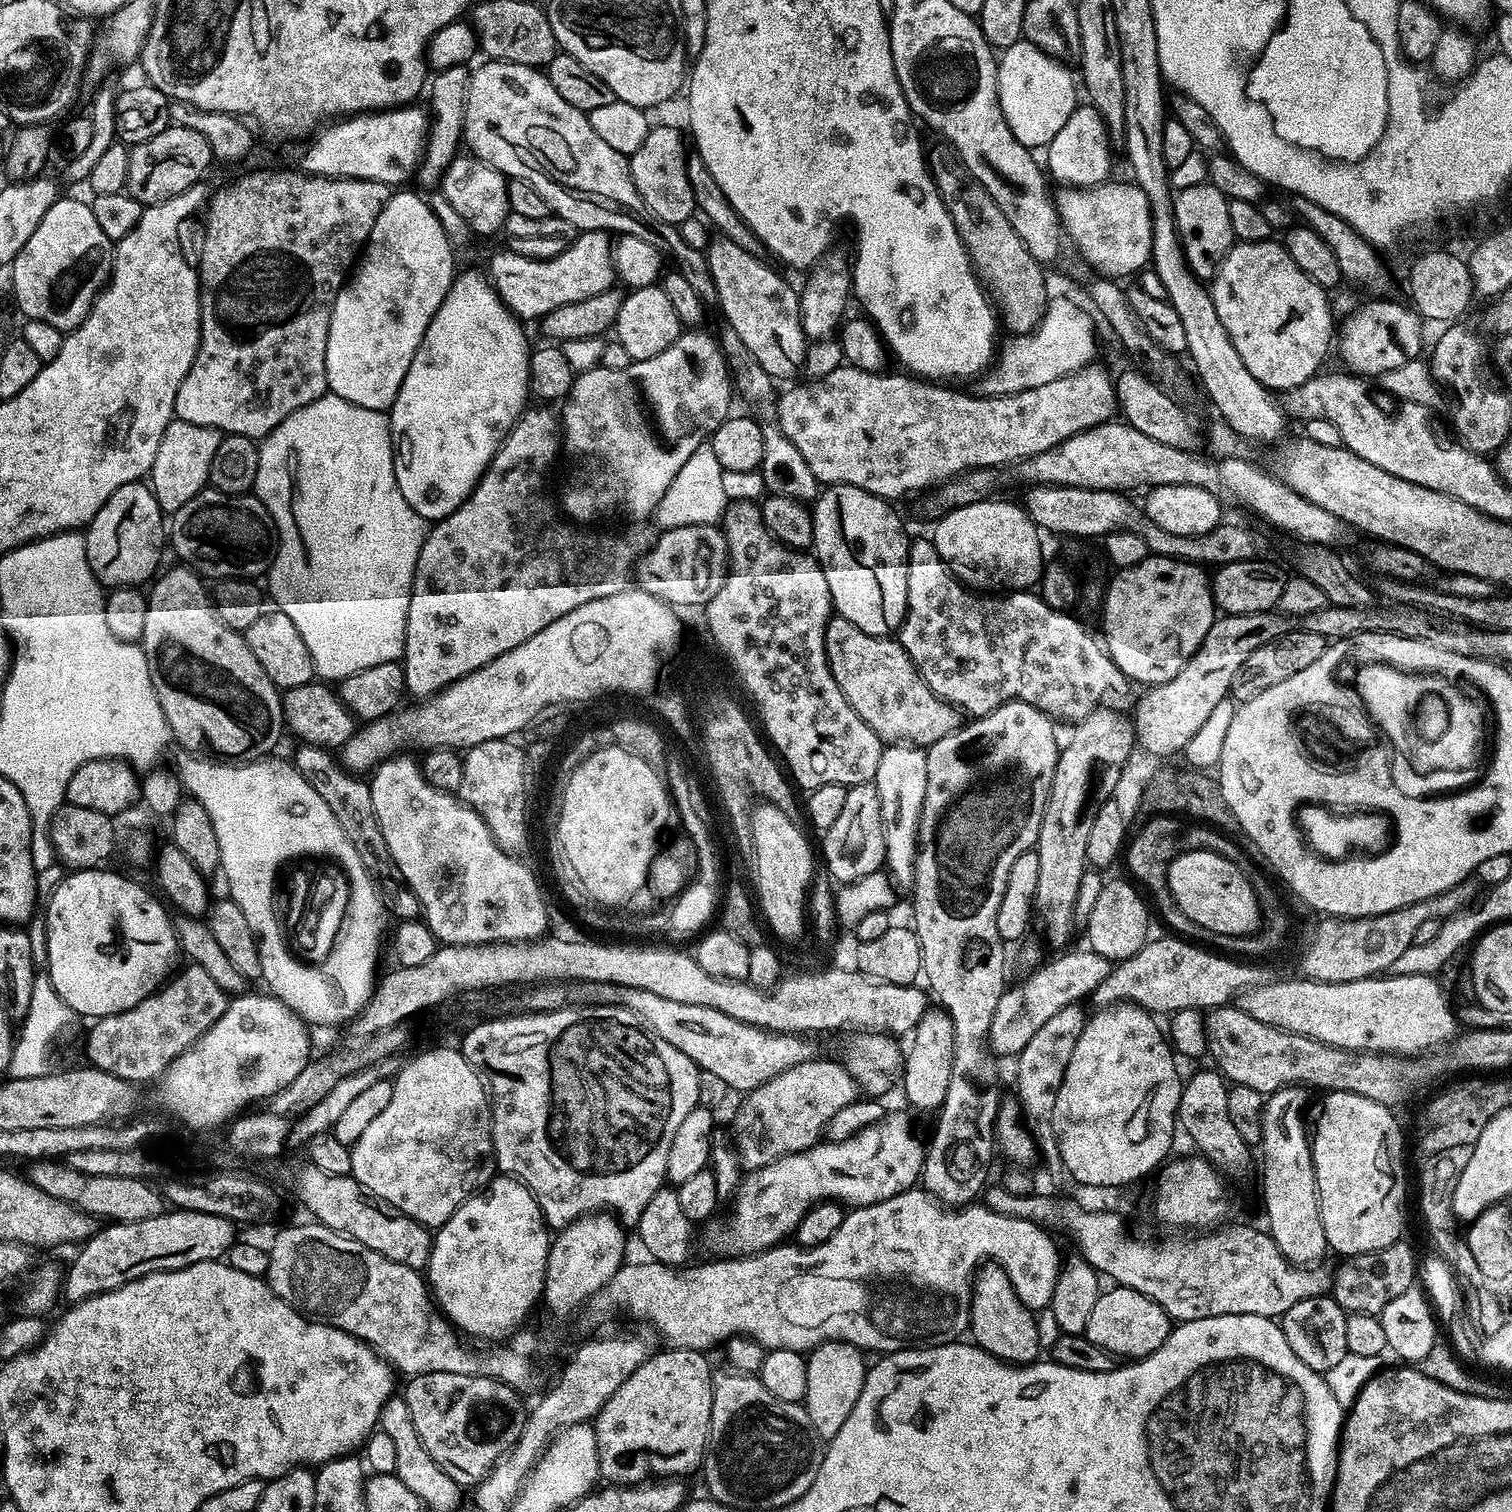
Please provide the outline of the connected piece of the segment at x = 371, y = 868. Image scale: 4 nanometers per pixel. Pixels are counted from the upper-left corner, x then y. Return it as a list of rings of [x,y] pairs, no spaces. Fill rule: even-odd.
[[[301,743],[299,747],[300,749],[290,756],[291,763],[295,764],[296,769],[304,775],[308,784],[314,786],[314,790],[318,790],[318,795],[326,801],[326,806],[330,806],[334,818],[338,818],[338,826],[346,830],[346,838],[350,838],[354,850],[358,850],[366,870],[374,877],[379,887],[385,909],[391,915],[393,912],[397,921],[417,919],[422,912],[420,903],[408,889],[408,885],[397,875],[396,865],[392,863],[392,857],[384,848],[384,839],[374,814],[374,802],[370,798],[368,780],[349,772],[328,748],[319,748],[306,743]]]

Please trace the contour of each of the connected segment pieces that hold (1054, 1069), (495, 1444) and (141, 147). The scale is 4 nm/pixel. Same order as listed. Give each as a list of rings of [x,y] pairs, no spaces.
[[[1079,1003],[1062,1006],[1056,1014],[1034,1033],[1034,1038],[1026,1042],[1026,1046],[1015,1057],[1016,1063],[1016,1093],[1015,1099],[1020,1105],[1026,1127],[1032,1133],[1036,1142],[1039,1155],[1052,1168],[1061,1167],[1060,1151],[1056,1145],[1056,1137],[1052,1134],[1052,1111],[1054,1110],[1054,1098],[1058,1094],[1058,1086],[1062,1084],[1065,1068],[1070,1060],[1070,1054],[1074,1054],[1074,1042],[1080,1037],[1084,1029],[1086,1012],[1080,1009]]]
[[[427,1372],[411,1377],[407,1383],[402,1395],[406,1406],[410,1406],[418,1439],[432,1461],[456,1484],[479,1484],[520,1436],[526,1408],[520,1405],[521,1393],[509,1384],[489,1376],[453,1372]]]
[[[172,124],[162,130],[162,134],[154,134],[154,138],[146,142],[131,145],[128,157],[130,170],[126,191],[145,206],[161,204],[163,200],[190,190],[205,179],[208,167],[214,164],[210,142],[206,142],[198,130],[183,128],[180,124]]]

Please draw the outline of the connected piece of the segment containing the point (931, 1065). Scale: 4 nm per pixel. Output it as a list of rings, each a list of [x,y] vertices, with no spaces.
[[[939,1006],[929,1007],[928,1011],[922,1014],[922,1018],[918,1023],[912,1027],[910,1039],[912,1039],[912,1041],[909,1042],[908,1048],[906,1044],[906,1051],[902,1056],[902,1084],[904,1080],[904,1096],[916,1108],[932,1108],[932,1110],[939,1109],[940,1103],[946,1098],[946,1086],[950,1082],[950,1070],[952,1069],[952,1055],[954,1054],[954,1026],[952,1025],[952,1020],[948,1017],[947,1012],[945,1012],[943,1008]]]

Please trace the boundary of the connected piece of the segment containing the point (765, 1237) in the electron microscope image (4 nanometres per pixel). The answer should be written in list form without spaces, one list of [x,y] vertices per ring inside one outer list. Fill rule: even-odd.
[[[889,1111],[876,1124],[866,1125],[866,1127],[858,1130],[852,1136],[845,1140],[834,1140],[831,1142],[817,1142],[811,1148],[805,1148],[803,1152],[792,1152],[788,1156],[779,1156],[776,1160],[769,1161],[764,1167],[749,1171],[747,1175],[739,1181],[738,1187],[735,1189],[736,1205],[732,1208],[732,1213],[725,1220],[716,1220],[712,1218],[703,1225],[704,1228],[704,1248],[716,1258],[739,1258],[741,1256],[753,1256],[755,1252],[765,1252],[767,1248],[775,1248],[785,1238],[791,1237],[796,1230],[796,1223],[804,1217],[809,1207],[817,1202],[839,1202],[844,1206],[863,1206],[865,1204],[873,1204],[879,1200],[890,1198],[894,1194],[904,1192],[907,1188],[913,1187],[920,1179],[920,1167],[924,1165],[925,1145],[920,1144],[912,1137],[912,1124],[908,1121],[908,1116],[904,1112]]]

